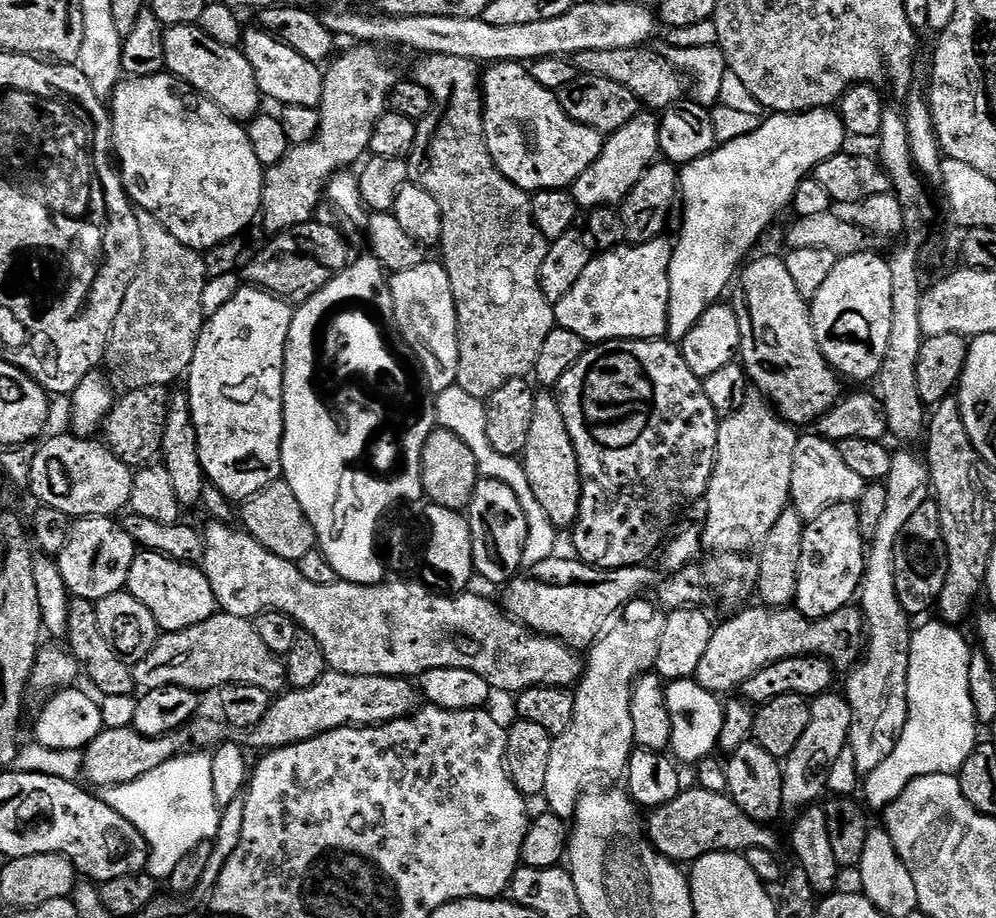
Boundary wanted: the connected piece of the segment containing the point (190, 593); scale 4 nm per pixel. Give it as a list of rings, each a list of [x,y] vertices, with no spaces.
[[[141,551],[136,555],[130,566],[127,591],[138,598],[150,614],[154,614],[154,622],[161,633],[198,626],[198,622],[206,622],[206,618],[216,615],[218,611],[214,590],[210,590],[210,582],[199,567],[174,562],[157,552]]]

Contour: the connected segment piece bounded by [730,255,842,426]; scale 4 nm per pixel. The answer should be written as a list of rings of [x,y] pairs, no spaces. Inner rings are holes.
[[[779,255],[777,257],[758,256],[749,259],[741,267],[738,273],[740,293],[734,298],[731,297],[730,300],[738,314],[738,326],[742,326],[739,359],[742,361],[744,369],[748,371],[749,381],[755,387],[757,384],[769,396],[767,399],[770,401],[771,407],[775,408],[783,419],[793,426],[808,423],[811,425],[819,420],[822,414],[830,411],[836,405],[836,401],[841,399],[840,384],[842,385],[842,380],[820,353],[820,347],[814,338],[812,310],[809,301],[802,299],[798,294],[794,281],[786,271],[783,259]]]

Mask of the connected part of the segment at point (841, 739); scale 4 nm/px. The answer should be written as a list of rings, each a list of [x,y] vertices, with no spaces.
[[[829,690],[811,701],[810,726],[798,738],[798,746],[783,761],[784,769],[784,806],[785,809],[803,810],[815,805],[820,795],[828,792],[830,769],[842,750],[848,747],[848,735],[852,725],[852,715],[847,699]]]

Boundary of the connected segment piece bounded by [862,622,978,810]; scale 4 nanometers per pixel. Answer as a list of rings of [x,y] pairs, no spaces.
[[[943,622],[924,624],[912,633],[910,646],[910,674],[908,675],[908,717],[906,726],[898,738],[898,746],[894,746],[894,754],[890,754],[888,765],[874,770],[863,777],[862,796],[869,809],[883,810],[888,807],[914,782],[914,778],[922,778],[930,774],[956,774],[970,758],[978,743],[976,731],[976,715],[974,702],[970,702],[970,658],[973,649],[968,648],[961,629]]]

